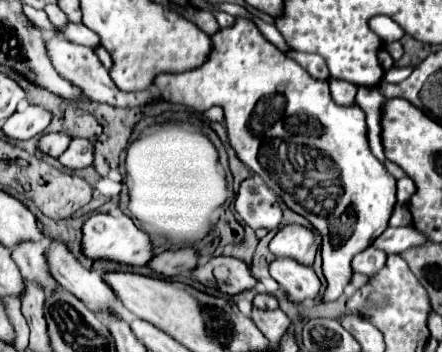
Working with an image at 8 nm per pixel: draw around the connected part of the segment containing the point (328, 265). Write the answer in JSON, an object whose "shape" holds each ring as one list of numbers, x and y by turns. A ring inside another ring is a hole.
{"shape":[[236,18,236,24,230,28,222,28,212,36,212,52,210,60,190,72,182,74,160,74,156,78,156,88,160,90,164,100,174,104,184,104,194,110,208,110,210,106,218,104,224,108,226,124,228,124,228,138,230,146,234,148,236,156,258,174,270,190,274,190,290,210,304,216,320,234,322,234,322,268,324,278,328,282,322,302,334,302,342,296,344,286,352,278,350,262,352,258,368,248,378,234,382,234,388,226,388,218,396,204,396,180,386,172,384,164,376,160,376,156,368,148,366,138,366,120,360,106,340,106,330,98,328,82,316,80,300,64,286,58,274,44,270,44,260,30,244,18],[320,154,328,156,338,168,338,182,332,184,330,178,318,174,310,168,314,160,320,164]]}

